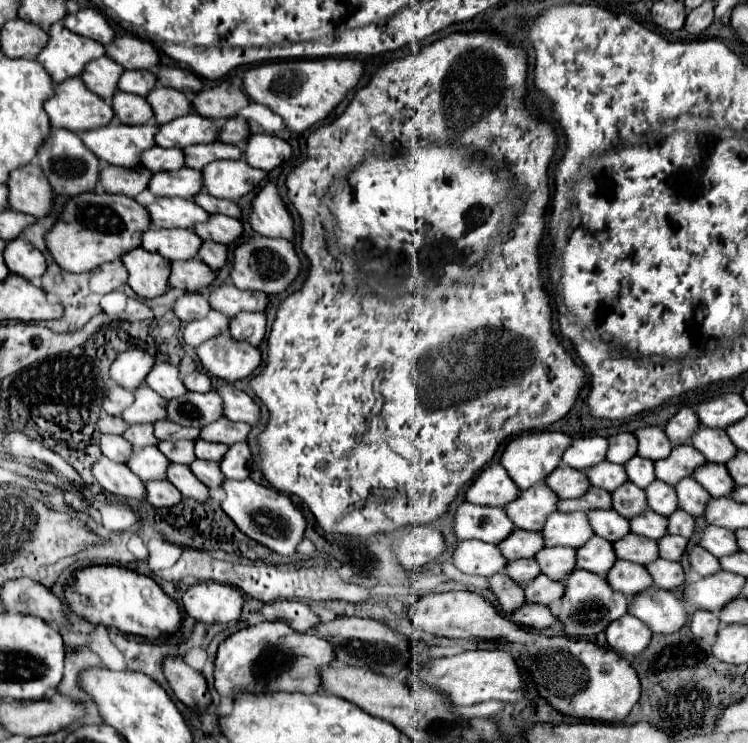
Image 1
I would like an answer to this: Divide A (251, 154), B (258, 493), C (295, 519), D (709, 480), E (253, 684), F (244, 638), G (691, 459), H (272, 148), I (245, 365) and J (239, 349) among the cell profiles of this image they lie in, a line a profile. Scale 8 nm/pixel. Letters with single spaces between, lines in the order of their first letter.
A H
B C
D
E F
G
I J

